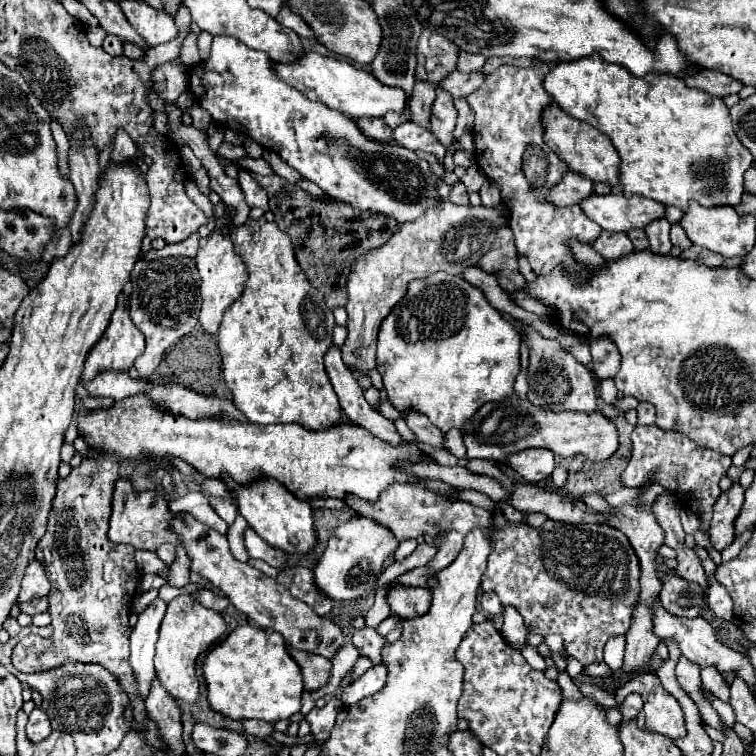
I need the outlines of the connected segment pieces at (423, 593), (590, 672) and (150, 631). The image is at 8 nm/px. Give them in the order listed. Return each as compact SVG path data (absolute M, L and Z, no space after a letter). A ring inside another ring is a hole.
M393 583L387 591L387 601L389 601L391 611L397 617L413 619L429 611L431 593L427 587L405 587L405 585Z
M599 662L584 667L582 674L594 678L609 678L611 677L611 669L604 662Z
M155 599L139 613L139 621L131 633L131 667L137 677L141 697L147 697L151 681L155 677L153 657L155 657L155 643L159 635L159 625L167 611L167 603Z

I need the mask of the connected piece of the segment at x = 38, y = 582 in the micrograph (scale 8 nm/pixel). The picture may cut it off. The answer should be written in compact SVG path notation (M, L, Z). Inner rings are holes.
M33 559L29 563L29 567L25 569L25 575L23 575L19 601L31 601L37 597L47 597L49 591L51 591L51 583L47 579L47 573L45 573L41 561Z

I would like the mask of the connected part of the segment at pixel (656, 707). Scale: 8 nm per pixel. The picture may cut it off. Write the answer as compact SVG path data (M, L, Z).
M641 673L616 690L615 699L622 703L629 693L639 693L645 707L645 725L649 731L677 739L685 737L685 717L673 695L669 695L655 673Z

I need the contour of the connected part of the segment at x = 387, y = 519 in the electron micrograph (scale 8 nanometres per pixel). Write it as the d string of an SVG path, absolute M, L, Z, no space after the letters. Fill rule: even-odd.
M389 485L389 489L373 505L369 505L369 501L361 501L359 497L343 497L343 501L355 513L371 517L371 519L375 519L375 521L379 521L383 525L389 525L389 529L393 529L393 533L395 533L395 537L399 541L421 537L421 535L427 539L425 543L421 543L403 561L393 561L391 565L387 565L387 569L377 579L377 587L375 589L381 589L385 583L395 581L395 577L399 577L399 575L415 569L415 567L427 565L435 557L439 545L445 541L447 531L457 529L461 533L467 533L473 527L479 527L479 529L485 529L485 531L493 529L493 523L491 523L493 515L491 515L491 511L473 509L473 507L469 509L461 501L445 501L445 497L437 497L437 493L429 493L429 489L421 489L421 485ZM445 521L449 521L449 523L445 523Z

